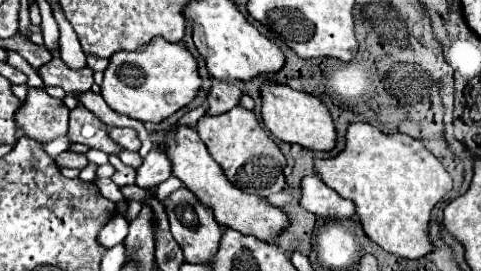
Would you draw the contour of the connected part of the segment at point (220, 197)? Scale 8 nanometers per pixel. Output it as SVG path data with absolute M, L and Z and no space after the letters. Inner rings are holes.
M179 127L175 133L175 139L171 139L169 131L157 133L157 135L153 135L153 139L157 143L163 143L167 147L167 151L171 151L173 175L179 177L183 181L183 185L199 197L201 203L213 207L217 223L221 223L229 229L235 229L243 235L253 235L253 237L267 241L267 243L273 243L273 239L277 235L281 235L285 231L285 227L289 225L289 217L283 209L273 207L265 197L249 195L227 181L223 169L213 161L213 157L209 155L205 143L199 139L195 129Z

